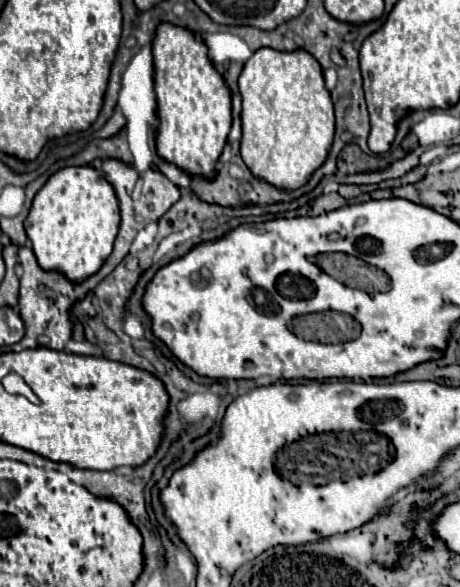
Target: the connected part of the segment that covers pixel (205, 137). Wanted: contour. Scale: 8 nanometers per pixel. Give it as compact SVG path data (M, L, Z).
M160 25L152 43L152 53L160 121L156 151L164 161L174 163L188 175L214 179L216 163L232 127L230 91L212 61L208 61L206 45L188 29Z

